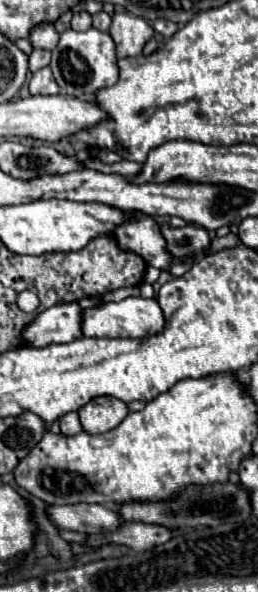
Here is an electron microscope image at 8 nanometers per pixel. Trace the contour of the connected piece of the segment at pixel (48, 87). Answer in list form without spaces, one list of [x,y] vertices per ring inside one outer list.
[[[44,67],[32,75],[28,89],[30,89],[30,95],[56,95],[56,93],[60,93],[60,87],[56,85],[52,71],[48,67]]]

